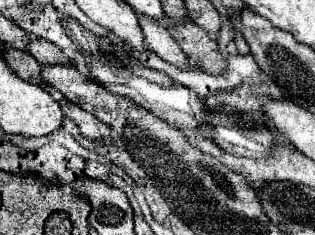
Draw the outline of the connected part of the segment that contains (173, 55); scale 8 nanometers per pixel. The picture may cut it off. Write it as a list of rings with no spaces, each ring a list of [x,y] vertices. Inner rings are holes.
[[[137,16],[137,20],[141,24],[141,30],[145,34],[145,44],[149,50],[157,52],[163,60],[175,66],[187,66],[187,56],[181,52],[179,44],[169,36],[163,24],[157,24],[157,20],[149,20],[147,16]]]

